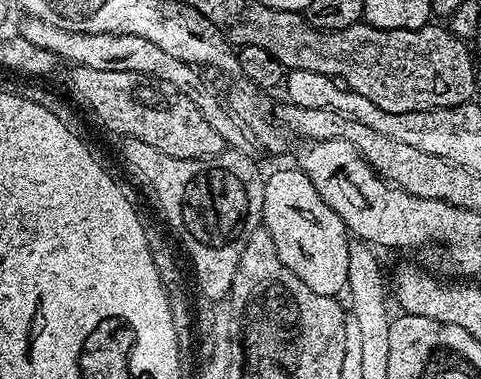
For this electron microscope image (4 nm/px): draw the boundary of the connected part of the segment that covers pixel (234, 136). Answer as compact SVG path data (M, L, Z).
M25 16L23 20L18 35L26 39L26 43L34 43L34 47L50 51L63 62L72 61L73 66L94 67L94 71L126 71L140 79L153 77L154 80L168 85L164 87L169 90L186 95L186 99L190 99L190 103L194 103L194 107L202 111L206 123L210 123L210 127L214 127L214 131L222 135L227 148L248 153L251 145L254 145L248 130L240 124L240 118L221 98L220 102L215 91L204 82L205 74L195 65L187 65L182 63L182 59L174 59L174 55L166 55L166 51L162 51L162 47L156 46L155 43L150 43L150 39L141 39L138 35L86 35L65 31L51 23L42 23L42 19L37 17Z

